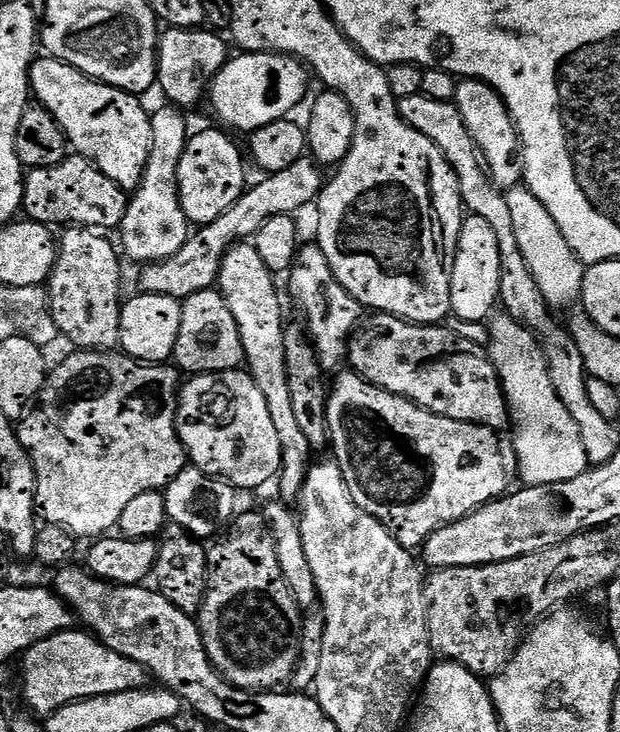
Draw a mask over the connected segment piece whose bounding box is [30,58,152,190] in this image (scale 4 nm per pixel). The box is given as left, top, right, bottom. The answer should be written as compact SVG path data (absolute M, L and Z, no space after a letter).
M40 58L33 63L30 92L35 99L36 96L40 99L37 101L46 110L50 110L52 117L60 123L62 130L68 136L69 145L79 155L94 166L98 166L98 170L102 170L106 178L118 182L120 188L135 190L140 187L152 149L152 117L149 109L146 110L140 105L139 95L103 84L101 80L94 80L85 72L79 72L74 66L51 58Z

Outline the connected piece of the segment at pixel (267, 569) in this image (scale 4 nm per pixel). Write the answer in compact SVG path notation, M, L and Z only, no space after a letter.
M243 512L208 548L208 589L198 623L216 673L236 688L267 692L291 681L300 653L302 609L282 578L274 538L263 515Z

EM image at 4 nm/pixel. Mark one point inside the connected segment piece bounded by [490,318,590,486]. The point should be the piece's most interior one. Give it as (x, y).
(548, 447)

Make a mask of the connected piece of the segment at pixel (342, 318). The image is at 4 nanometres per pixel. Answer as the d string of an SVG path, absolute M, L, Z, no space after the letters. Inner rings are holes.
M311 242L296 253L296 262L287 277L288 288L296 295L300 308L304 311L306 332L316 349L317 358L325 373L335 373L345 367L348 358L348 341L361 327L362 305L345 290L342 282L334 278L330 270L330 262L326 262L326 254L322 254L319 243ZM336 368L336 369L335 369Z

